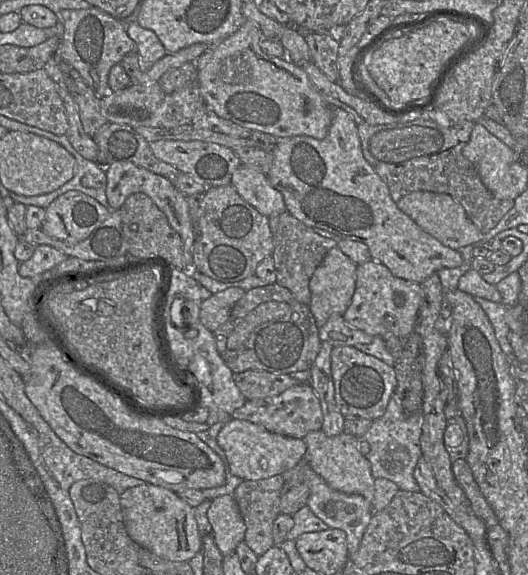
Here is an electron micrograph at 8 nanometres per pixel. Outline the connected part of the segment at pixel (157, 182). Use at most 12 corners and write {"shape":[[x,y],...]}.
{"shape":[[127,161],[105,167],[114,210],[149,196],[180,235],[186,269],[195,233],[187,197],[164,176]]}

